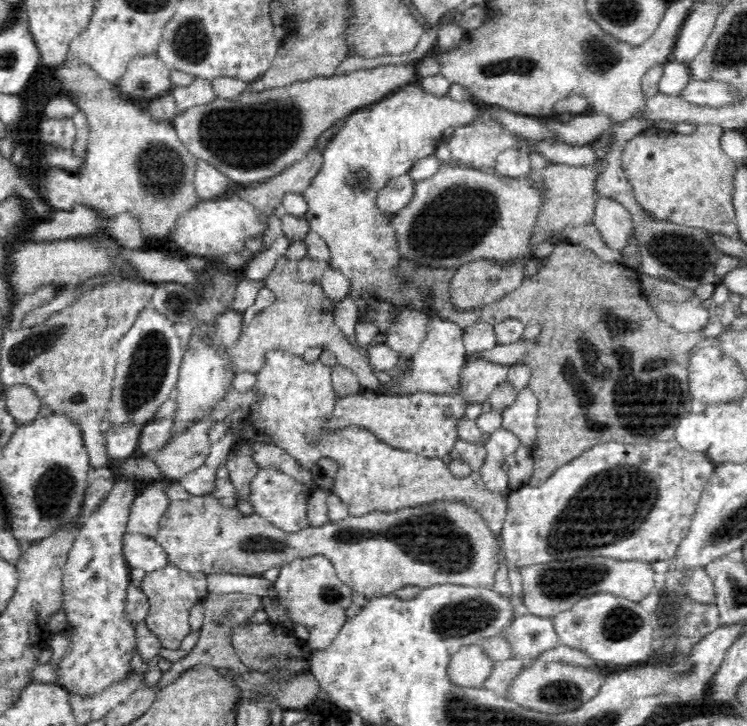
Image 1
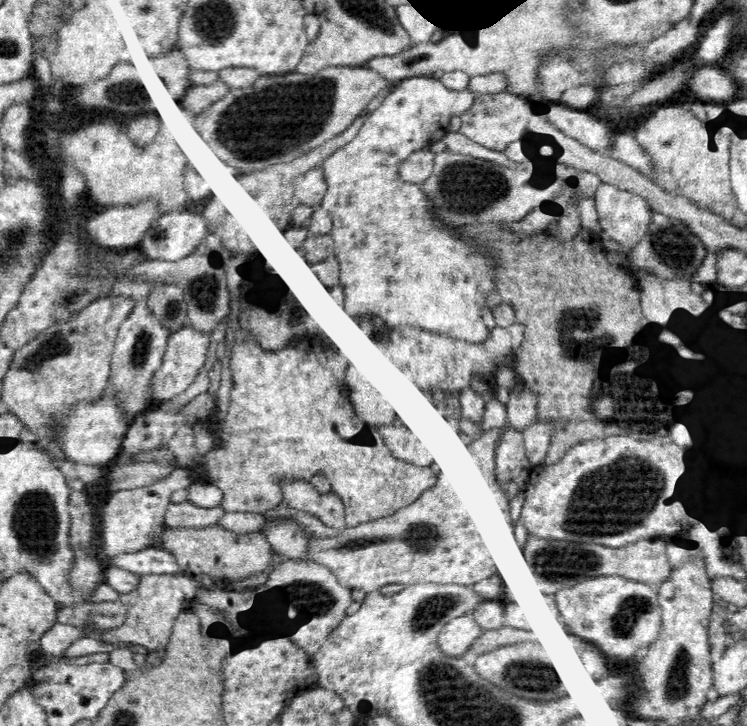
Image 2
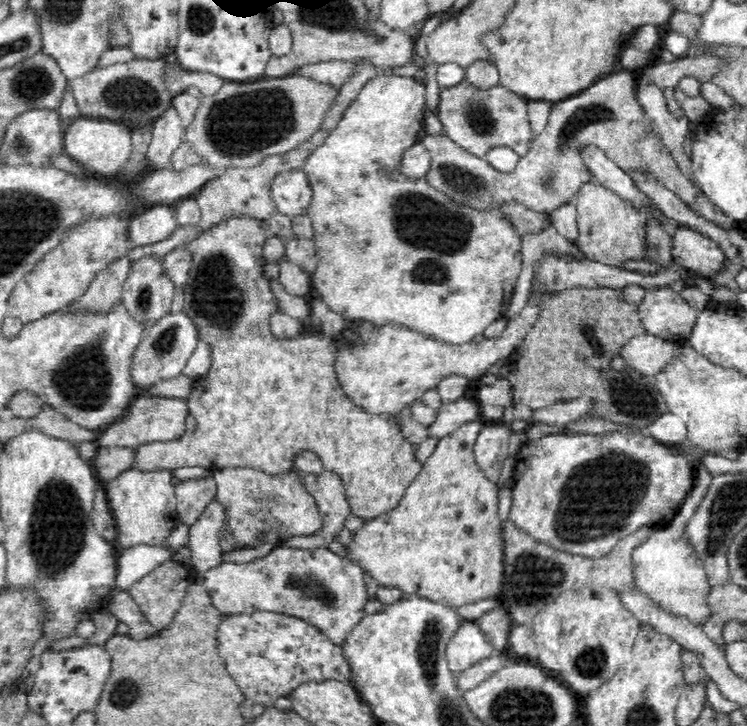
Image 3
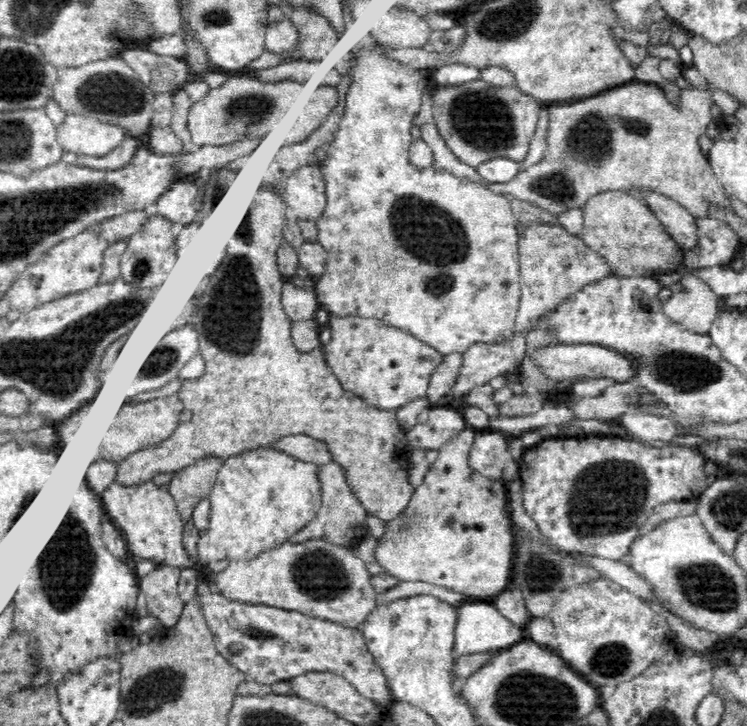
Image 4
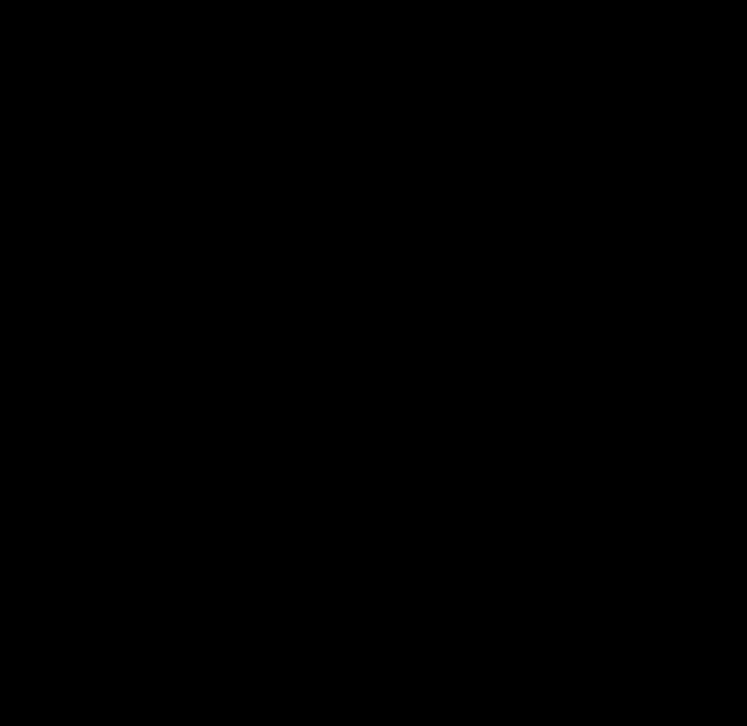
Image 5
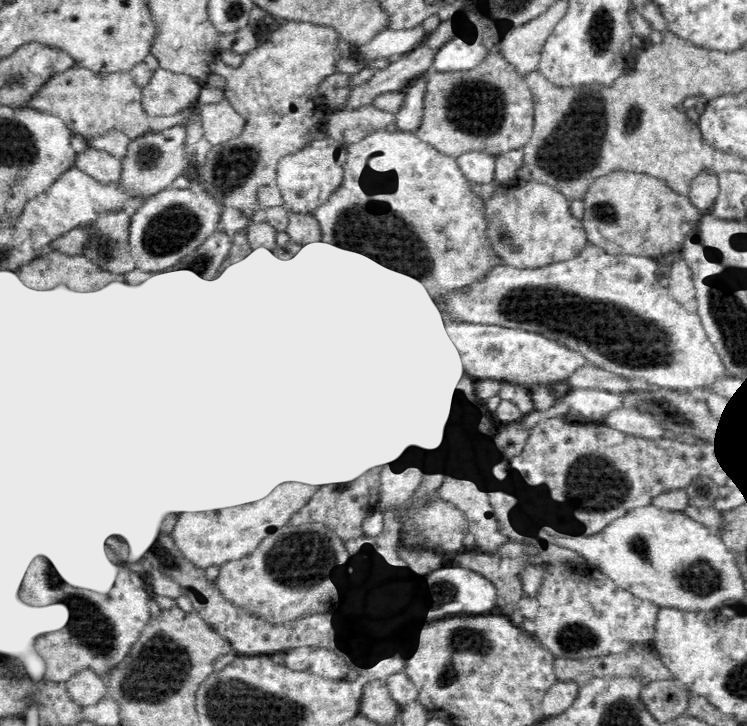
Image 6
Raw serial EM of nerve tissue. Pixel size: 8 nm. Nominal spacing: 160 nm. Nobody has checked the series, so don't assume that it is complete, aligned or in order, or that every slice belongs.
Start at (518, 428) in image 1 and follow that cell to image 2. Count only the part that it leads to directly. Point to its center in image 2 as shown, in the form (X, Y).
(522, 409)

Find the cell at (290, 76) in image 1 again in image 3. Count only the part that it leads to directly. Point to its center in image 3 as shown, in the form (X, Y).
(330, 24)

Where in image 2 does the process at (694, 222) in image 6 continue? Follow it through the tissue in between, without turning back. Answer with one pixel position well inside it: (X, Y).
(623, 217)

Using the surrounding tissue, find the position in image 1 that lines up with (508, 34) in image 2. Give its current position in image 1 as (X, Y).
(492, 36)

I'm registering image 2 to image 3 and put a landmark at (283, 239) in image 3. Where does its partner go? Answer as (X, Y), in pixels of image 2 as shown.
(298, 229)

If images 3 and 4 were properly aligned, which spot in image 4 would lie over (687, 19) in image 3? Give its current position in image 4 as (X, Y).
(710, 34)

